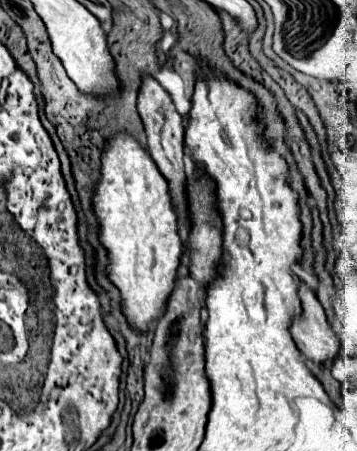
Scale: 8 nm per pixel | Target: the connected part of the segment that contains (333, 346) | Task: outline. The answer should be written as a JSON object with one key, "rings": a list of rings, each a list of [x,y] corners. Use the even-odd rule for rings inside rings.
{"rings":[[[301,280],[297,294],[301,300],[301,314],[291,322],[291,336],[301,354],[305,354],[313,364],[323,364],[339,354],[339,336],[327,322],[315,292],[309,290],[309,286]]]}

